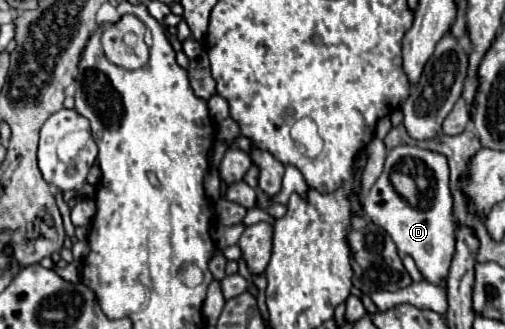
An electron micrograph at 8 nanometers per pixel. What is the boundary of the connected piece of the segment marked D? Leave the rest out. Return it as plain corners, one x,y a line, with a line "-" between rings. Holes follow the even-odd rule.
400,145
394,147
384,163
384,171
362,199
362,209
370,217
372,223
380,225
396,243
402,255
410,255
416,261
416,267
426,277
426,281
436,285
446,285
448,267
454,255
454,241
456,241
456,227
454,227
454,213
452,213
452,193
450,193
450,171
448,161
444,155
420,149
414,145
-
392,173
404,173
416,181
418,189
418,203
416,207
410,205
392,185

